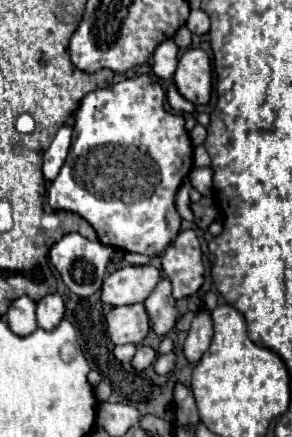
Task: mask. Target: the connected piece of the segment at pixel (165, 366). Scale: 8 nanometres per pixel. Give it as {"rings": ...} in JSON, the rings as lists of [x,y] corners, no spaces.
{"rings":[[[171,352],[171,354],[165,354],[165,356],[157,356],[153,368],[155,368],[155,372],[157,372],[159,376],[165,376],[165,374],[169,374],[169,372],[173,370],[175,360],[177,360],[177,356],[175,356],[173,352]]]}

